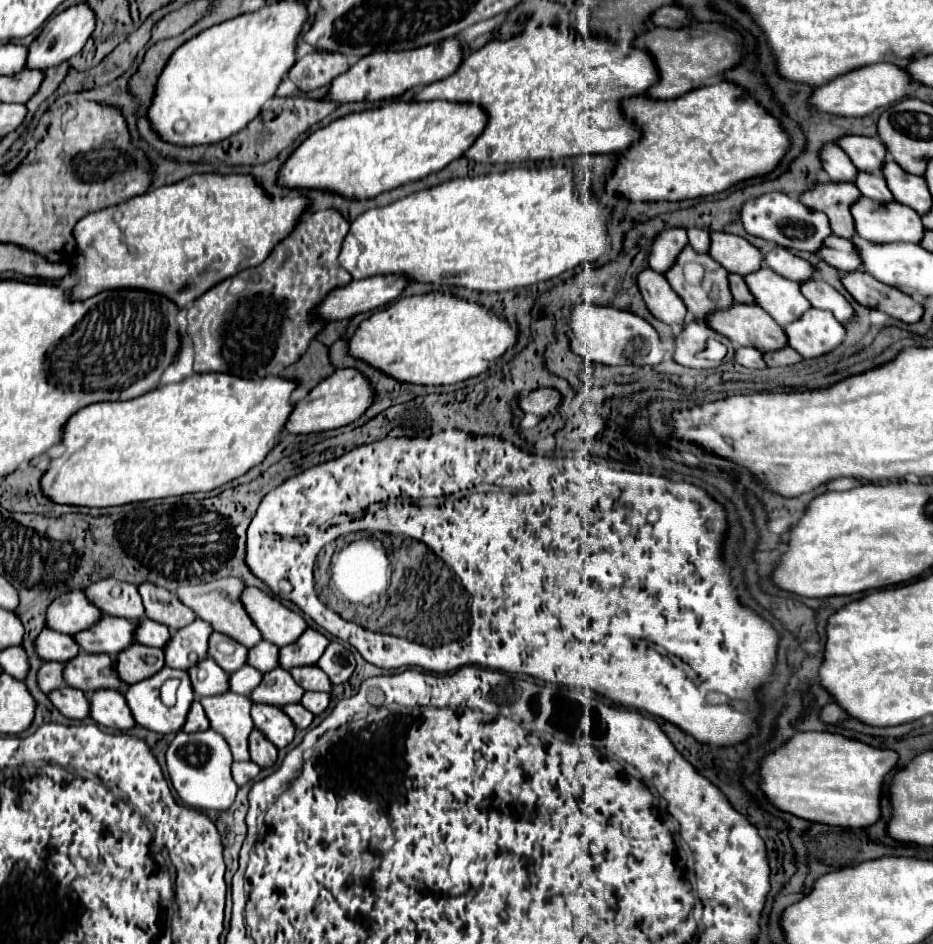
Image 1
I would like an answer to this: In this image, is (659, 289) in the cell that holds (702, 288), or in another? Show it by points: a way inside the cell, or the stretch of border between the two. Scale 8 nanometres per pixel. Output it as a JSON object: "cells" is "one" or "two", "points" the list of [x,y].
{"cells":"two","points":[[664,274],[671,289],[683,300],[688,311],[688,317]]}

